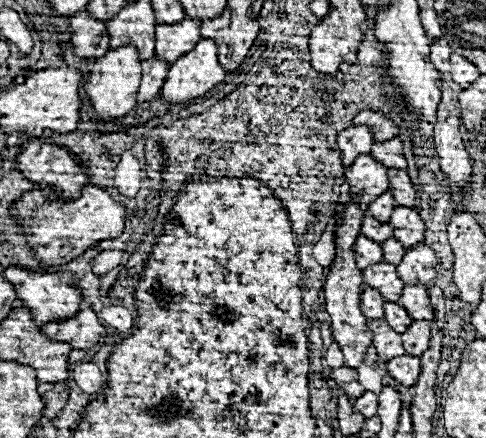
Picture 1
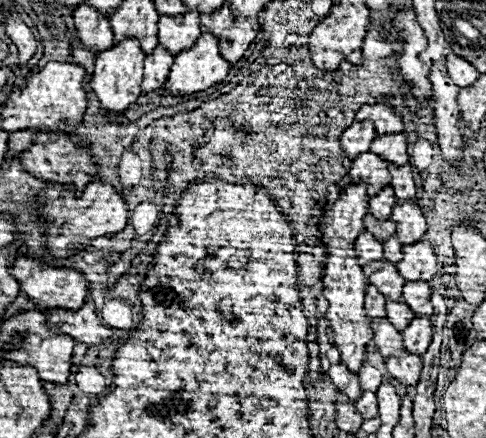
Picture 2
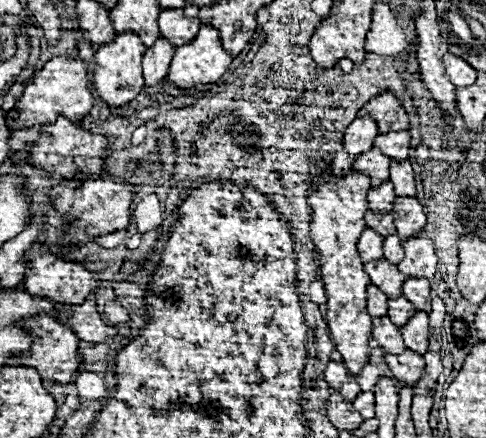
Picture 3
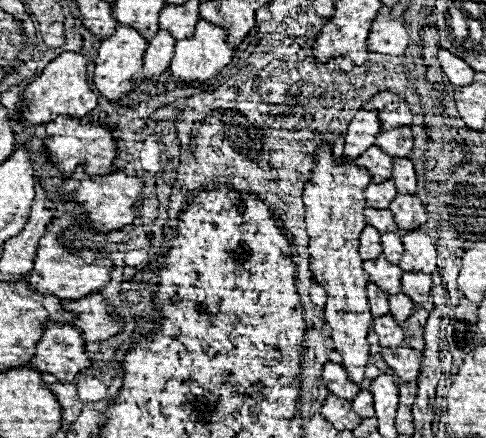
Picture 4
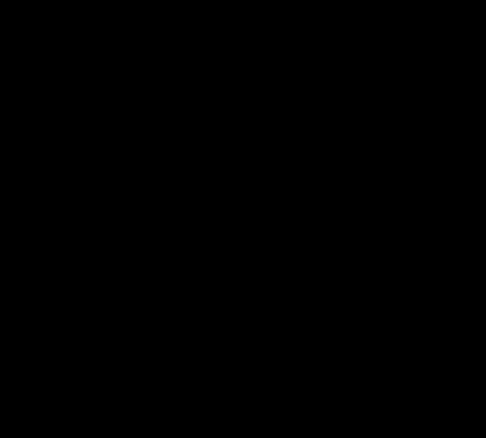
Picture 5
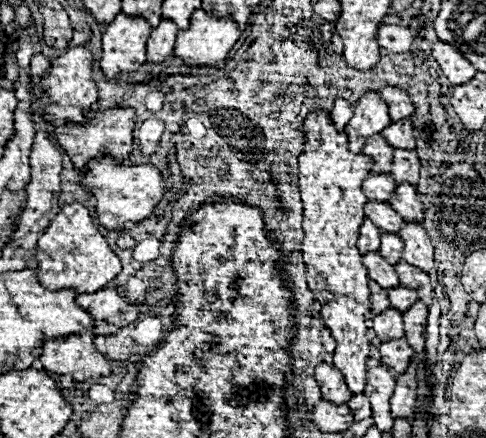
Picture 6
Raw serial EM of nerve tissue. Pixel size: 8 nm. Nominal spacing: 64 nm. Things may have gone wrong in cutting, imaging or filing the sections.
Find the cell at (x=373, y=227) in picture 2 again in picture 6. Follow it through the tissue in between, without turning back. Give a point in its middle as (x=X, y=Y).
(x=381, y=213)

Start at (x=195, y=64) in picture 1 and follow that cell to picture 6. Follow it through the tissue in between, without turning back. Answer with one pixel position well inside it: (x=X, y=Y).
(x=207, y=42)

